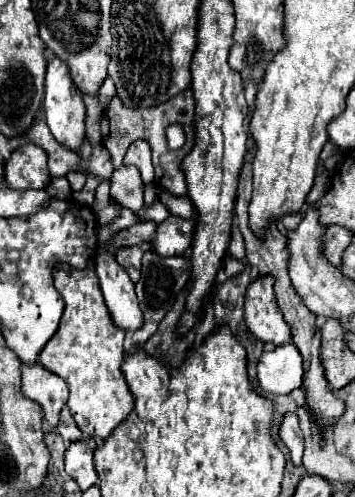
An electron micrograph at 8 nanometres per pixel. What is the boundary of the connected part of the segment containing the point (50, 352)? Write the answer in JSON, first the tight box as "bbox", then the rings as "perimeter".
{"bbox":[39,263,133,439],"perimeter":[[[63,263],[53,269],[53,279],[55,289],[65,301],[65,311],[59,323],[59,331],[43,347],[39,363],[67,383],[67,407],[81,433],[91,439],[107,439],[111,431],[133,411],[133,395],[121,373],[125,333],[117,331],[109,319],[109,311],[103,303],[99,279],[93,267],[75,269]]]}

